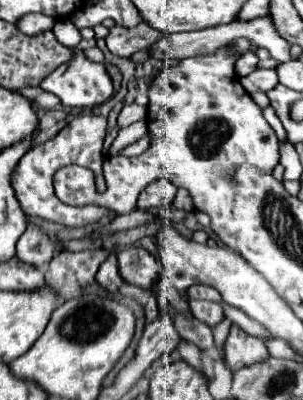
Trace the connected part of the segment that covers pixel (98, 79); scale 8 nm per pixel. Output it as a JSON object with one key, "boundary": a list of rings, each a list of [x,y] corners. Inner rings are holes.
{"boundary":[[[69,48],[73,50],[73,58],[65,64],[59,66],[53,74],[49,74],[43,82],[41,88],[47,92],[53,92],[55,96],[59,96],[59,100],[69,106],[69,108],[85,108],[85,106],[99,106],[105,100],[111,98],[113,94],[113,82],[109,78],[109,72],[105,68],[105,64],[99,62],[91,62],[83,50],[79,48]]]}

